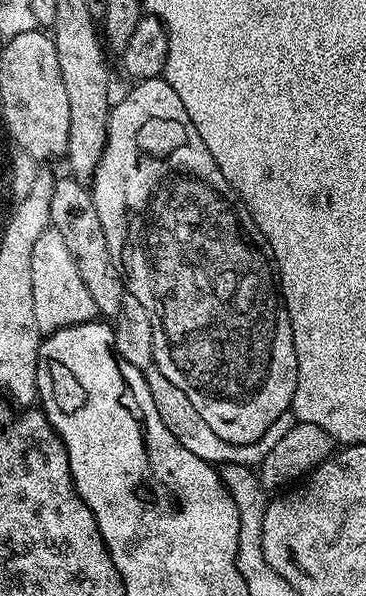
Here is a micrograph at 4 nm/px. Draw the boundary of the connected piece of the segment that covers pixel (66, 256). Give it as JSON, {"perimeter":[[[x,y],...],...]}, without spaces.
{"perimeter":[[[53,228],[45,230],[32,248],[32,304],[36,308],[36,324],[43,335],[54,334],[57,330],[63,330],[66,326],[76,326],[81,322],[93,322],[99,317],[96,300],[92,300],[84,280],[80,280],[76,260],[72,252],[68,252],[64,236],[60,236],[60,232]]]}

